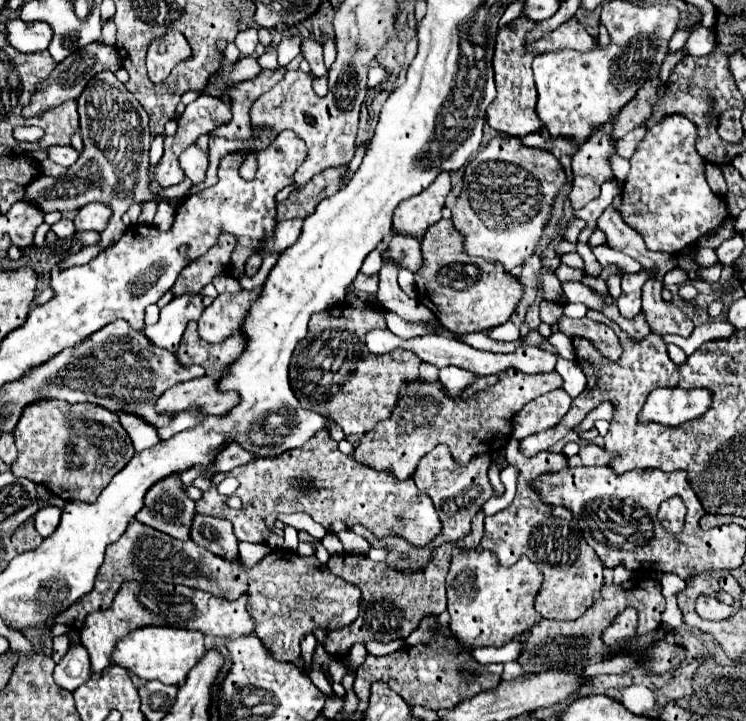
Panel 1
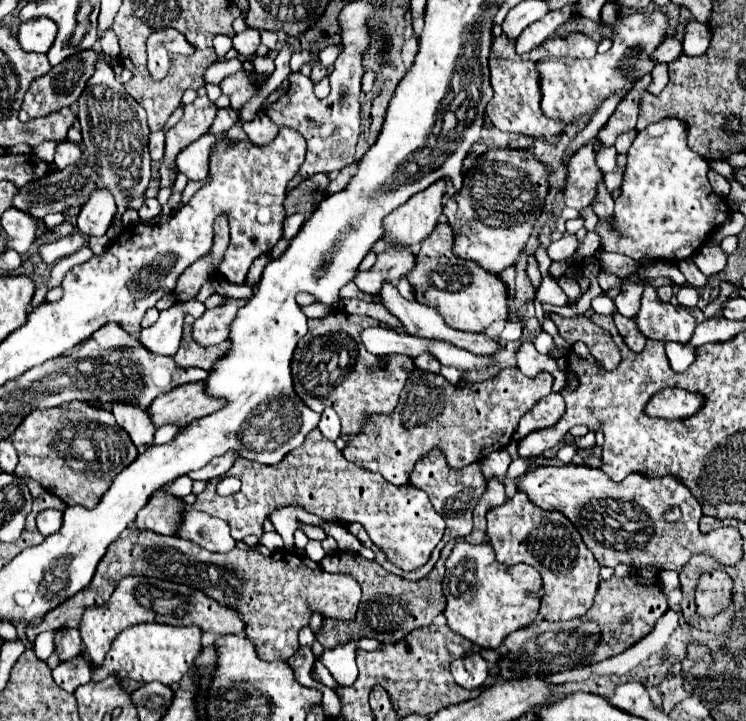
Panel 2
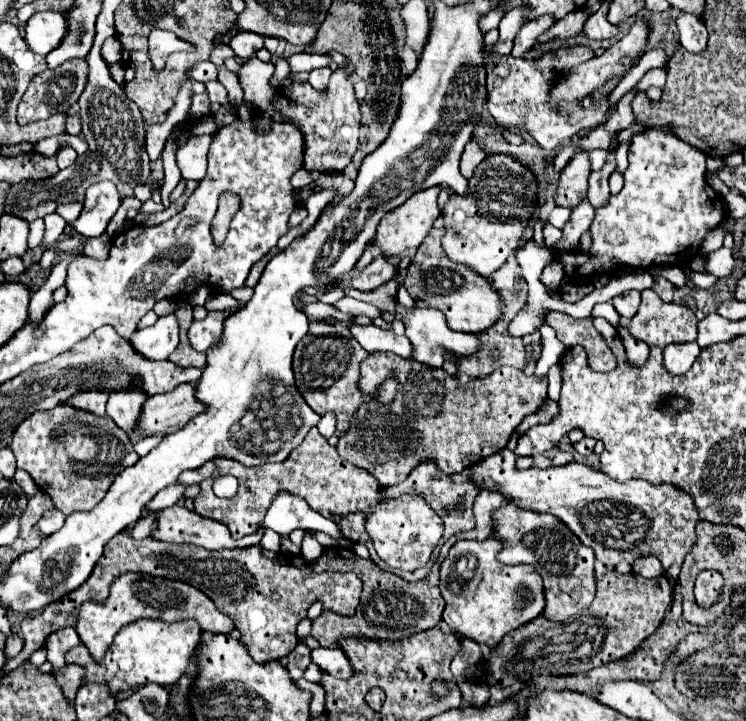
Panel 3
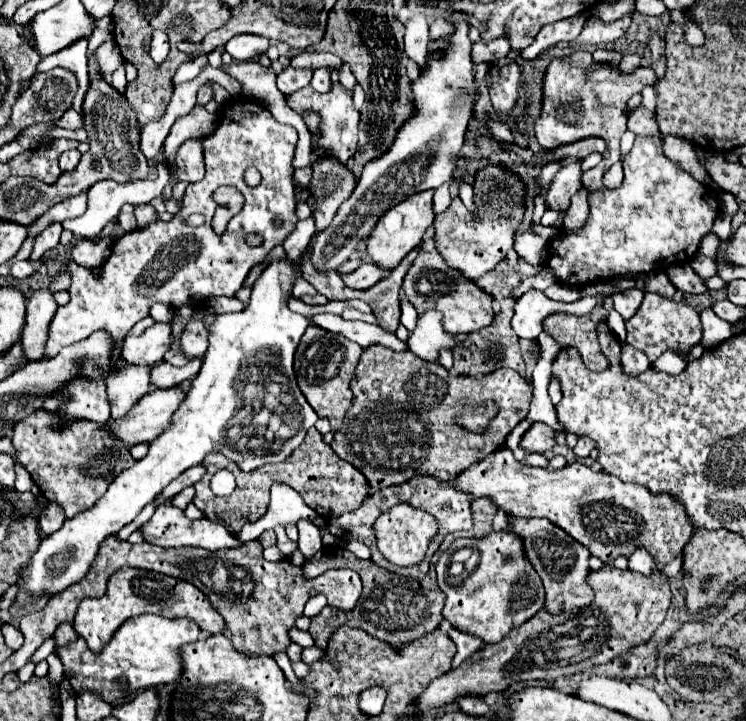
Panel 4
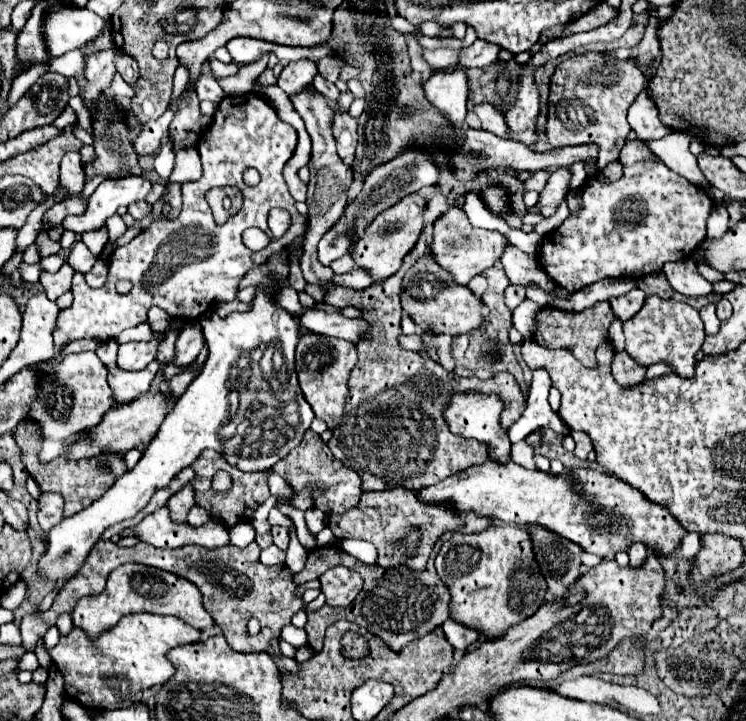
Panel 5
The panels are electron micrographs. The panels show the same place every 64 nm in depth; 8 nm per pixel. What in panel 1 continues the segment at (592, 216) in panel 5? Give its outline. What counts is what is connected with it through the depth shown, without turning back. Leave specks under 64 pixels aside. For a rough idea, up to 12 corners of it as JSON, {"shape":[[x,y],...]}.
{"shape":[[696,124],[648,126],[620,214],[678,254],[730,214],[710,190]]}

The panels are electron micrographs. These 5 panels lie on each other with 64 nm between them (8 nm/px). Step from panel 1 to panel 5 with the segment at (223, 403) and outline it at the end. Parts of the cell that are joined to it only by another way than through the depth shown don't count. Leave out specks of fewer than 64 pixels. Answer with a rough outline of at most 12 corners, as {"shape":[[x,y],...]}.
{"shape":[[142,394],[108,410],[72,458],[144,448],[176,404]]}

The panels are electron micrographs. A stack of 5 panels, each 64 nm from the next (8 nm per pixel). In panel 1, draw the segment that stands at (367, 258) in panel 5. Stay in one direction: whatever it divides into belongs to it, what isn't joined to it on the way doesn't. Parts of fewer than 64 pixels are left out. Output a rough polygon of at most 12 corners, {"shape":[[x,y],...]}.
{"shape":[[450,172],[400,204],[394,228],[422,238],[442,218]]}

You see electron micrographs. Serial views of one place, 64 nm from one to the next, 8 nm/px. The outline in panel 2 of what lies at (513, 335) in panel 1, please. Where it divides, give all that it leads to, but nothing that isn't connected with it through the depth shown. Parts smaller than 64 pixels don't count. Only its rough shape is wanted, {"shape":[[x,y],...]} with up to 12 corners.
{"shape":[[506,322],[500,338],[518,340],[522,322]]}

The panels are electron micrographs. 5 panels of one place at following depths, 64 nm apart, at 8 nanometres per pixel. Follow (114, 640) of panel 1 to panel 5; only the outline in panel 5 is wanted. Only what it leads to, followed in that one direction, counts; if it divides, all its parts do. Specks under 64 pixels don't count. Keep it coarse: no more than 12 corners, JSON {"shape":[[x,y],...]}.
{"shape":[[142,564],[112,570],[72,620],[96,642],[132,612],[216,626],[192,582]]}

